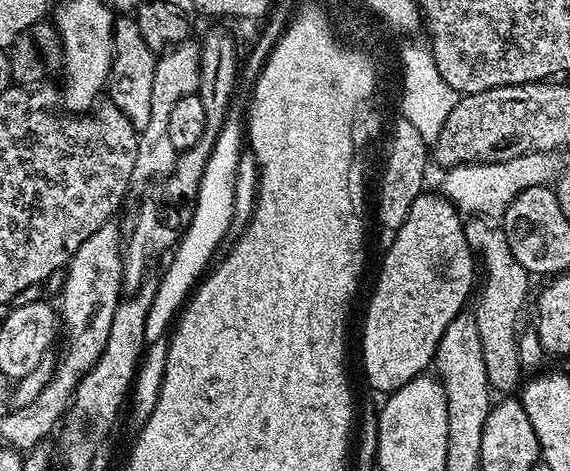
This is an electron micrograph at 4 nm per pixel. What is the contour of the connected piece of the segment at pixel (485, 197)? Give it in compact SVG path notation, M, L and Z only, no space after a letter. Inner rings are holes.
M543 154L523 155L501 163L464 163L460 167L449 167L443 172L442 194L465 216L503 216L510 201L514 201L522 189L545 186L544 159Z

